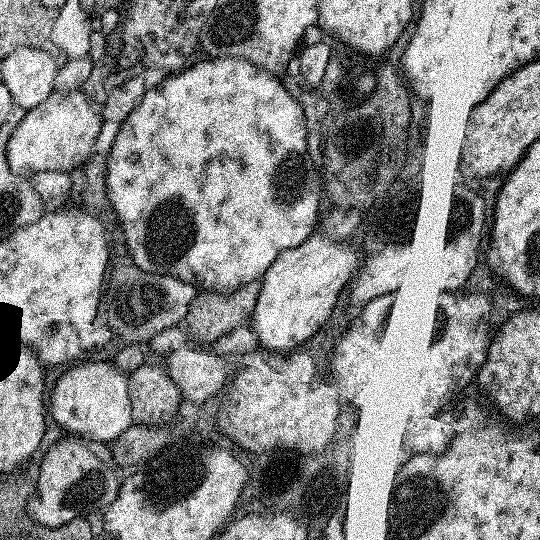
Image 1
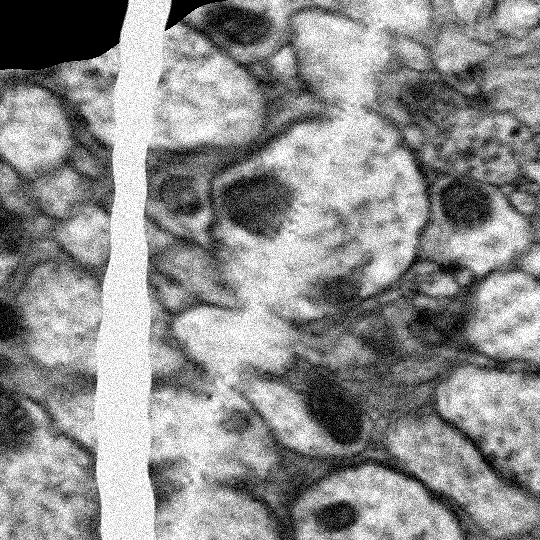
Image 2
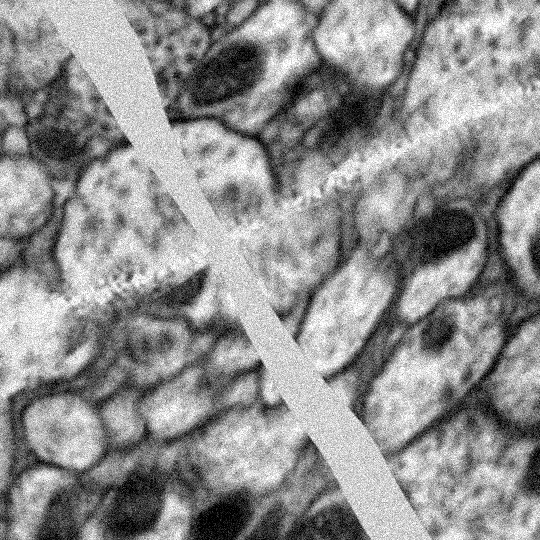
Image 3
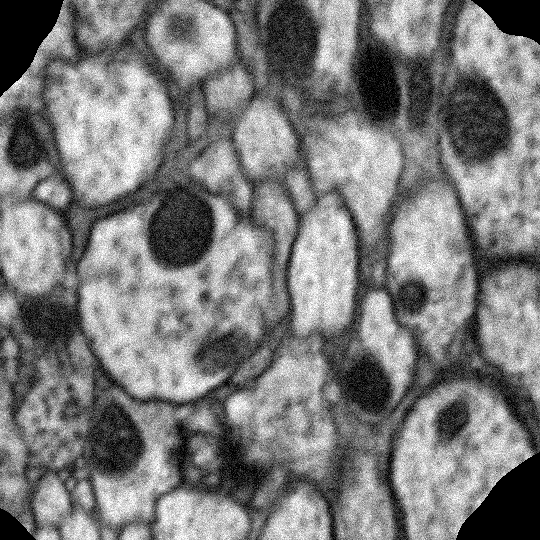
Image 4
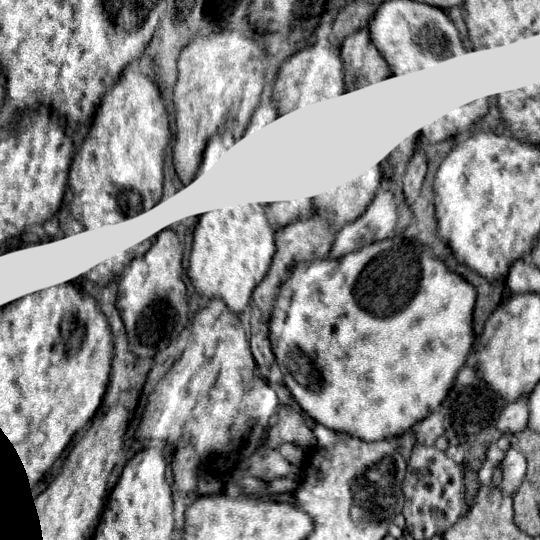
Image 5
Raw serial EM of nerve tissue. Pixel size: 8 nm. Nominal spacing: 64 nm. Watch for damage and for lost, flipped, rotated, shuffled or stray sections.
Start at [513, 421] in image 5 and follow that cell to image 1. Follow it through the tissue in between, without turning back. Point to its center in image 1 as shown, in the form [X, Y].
[70, 77]

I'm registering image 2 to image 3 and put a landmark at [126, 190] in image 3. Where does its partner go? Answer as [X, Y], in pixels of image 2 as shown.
[371, 171]

